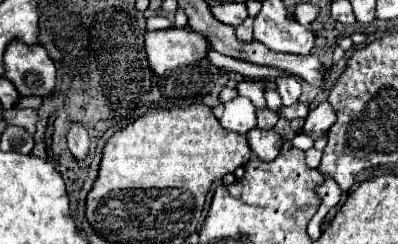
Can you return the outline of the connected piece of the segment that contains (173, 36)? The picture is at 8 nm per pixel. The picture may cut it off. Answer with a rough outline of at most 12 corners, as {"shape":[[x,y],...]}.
{"shape":[[190,29],[146,33],[156,75],[196,63],[210,51]]}

